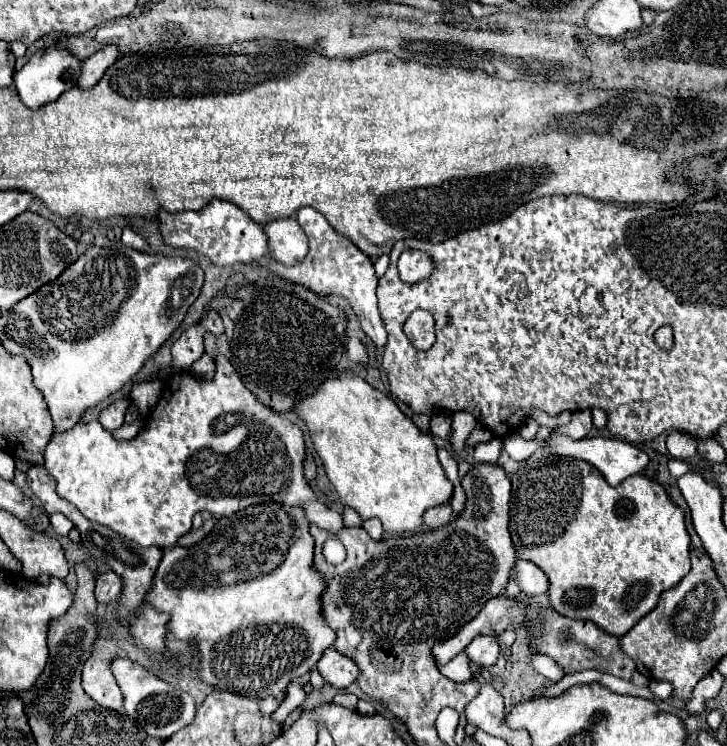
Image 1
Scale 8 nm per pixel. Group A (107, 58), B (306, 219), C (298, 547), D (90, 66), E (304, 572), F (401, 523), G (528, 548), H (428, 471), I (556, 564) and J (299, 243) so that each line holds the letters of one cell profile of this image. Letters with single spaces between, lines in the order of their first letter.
A D
B
C E
F H
G I
J

